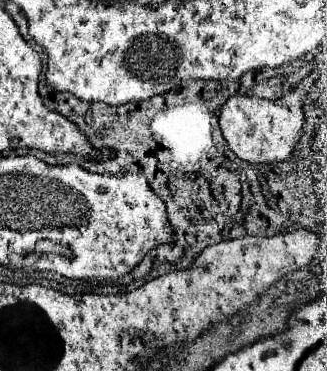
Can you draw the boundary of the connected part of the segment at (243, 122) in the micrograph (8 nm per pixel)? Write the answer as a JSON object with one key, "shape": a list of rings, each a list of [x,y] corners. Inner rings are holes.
{"shape":[[[297,89],[277,101],[255,99],[245,95],[231,97],[219,113],[219,125],[229,149],[247,163],[273,163],[293,157],[297,143],[303,137],[303,93]]]}

